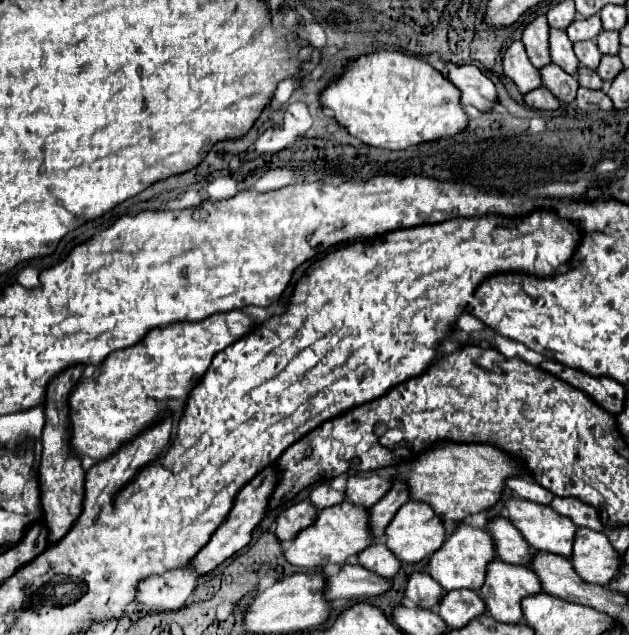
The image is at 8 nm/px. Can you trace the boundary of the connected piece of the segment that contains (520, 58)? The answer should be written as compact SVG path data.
M514 42L506 52L504 52L504 74L516 82L522 94L528 94L528 90L540 88L540 70L532 66L532 62L526 56L524 44Z

